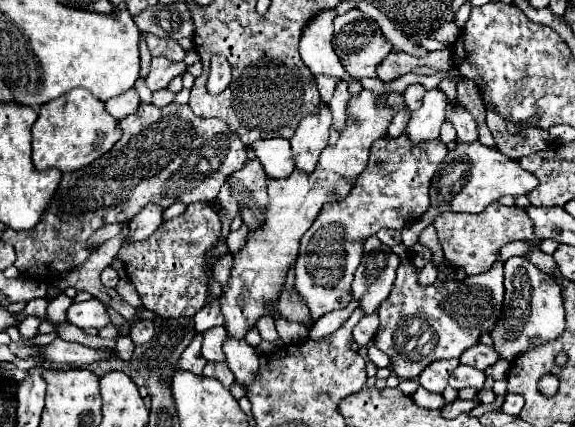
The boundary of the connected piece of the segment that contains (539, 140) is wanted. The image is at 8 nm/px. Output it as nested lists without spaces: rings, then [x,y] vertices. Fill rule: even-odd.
[[[487,111],[487,127],[493,133],[495,147],[507,155],[509,159],[519,159],[523,155],[531,155],[549,147],[551,137],[543,129],[525,129],[519,135],[509,135],[503,127],[503,117],[493,111]]]

